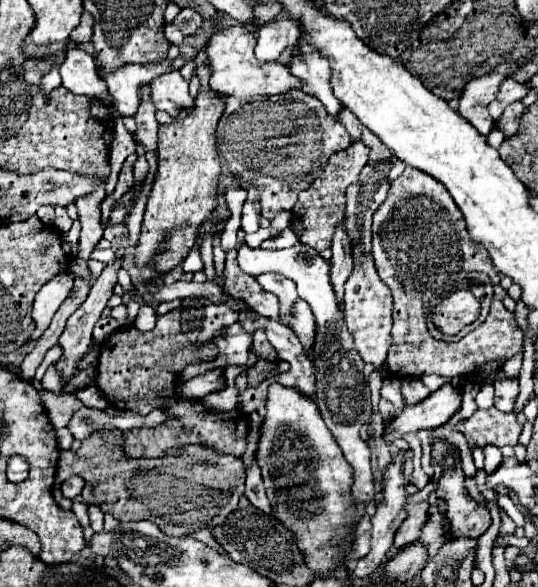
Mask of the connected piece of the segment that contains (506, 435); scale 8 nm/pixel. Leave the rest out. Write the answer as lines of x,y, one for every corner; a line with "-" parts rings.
497,408
489,410
477,410
463,426
459,426
469,442
469,446
505,446
505,444
517,444
521,424
517,422
513,412
499,412

